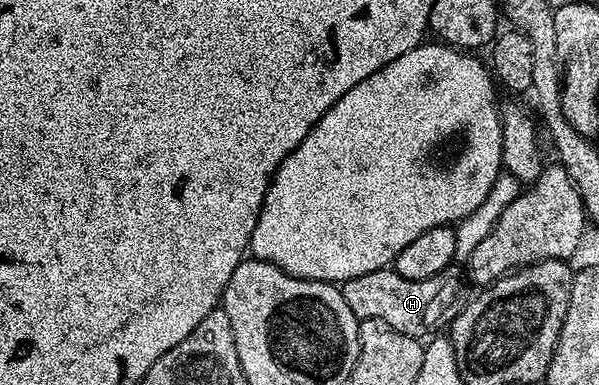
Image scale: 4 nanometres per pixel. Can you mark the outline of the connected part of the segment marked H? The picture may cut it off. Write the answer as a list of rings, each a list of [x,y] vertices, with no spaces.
[[[392,266],[379,268],[370,274],[358,274],[358,278],[343,281],[342,291],[346,298],[346,306],[350,306],[359,321],[386,322],[386,326],[394,326],[398,334],[427,337],[437,331],[435,328],[439,324],[451,325],[470,299],[465,273],[461,269],[459,272],[458,268],[453,266],[445,272],[434,274],[434,278],[421,280],[402,278],[402,274],[398,274]]]

